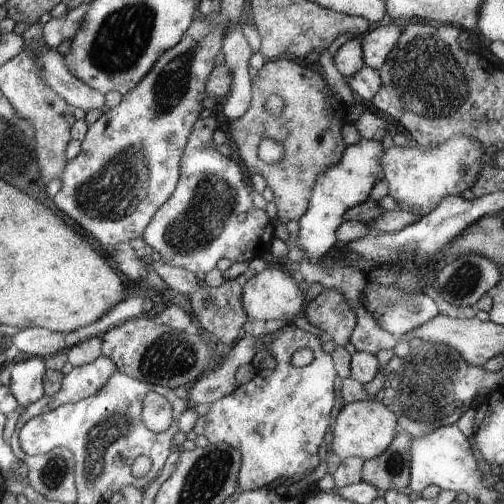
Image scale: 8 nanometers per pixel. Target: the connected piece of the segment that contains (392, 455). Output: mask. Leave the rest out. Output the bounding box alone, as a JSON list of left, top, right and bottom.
[362,434,413,492]

